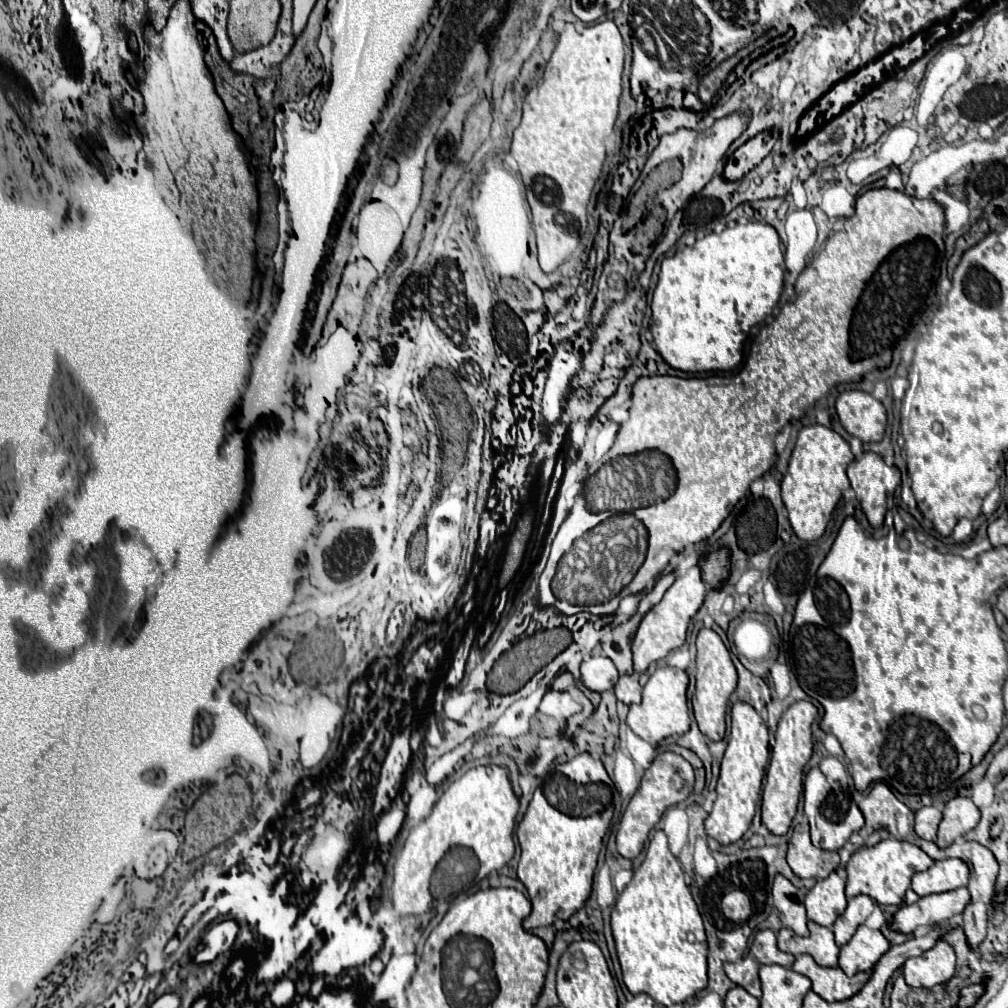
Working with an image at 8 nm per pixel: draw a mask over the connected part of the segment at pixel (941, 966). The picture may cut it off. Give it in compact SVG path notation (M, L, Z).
M940 941L940 945L934 945L928 949L928 953L920 957L912 957L904 963L904 979L910 987L936 987L946 983L954 977L954 965L956 965L956 953L946 943Z

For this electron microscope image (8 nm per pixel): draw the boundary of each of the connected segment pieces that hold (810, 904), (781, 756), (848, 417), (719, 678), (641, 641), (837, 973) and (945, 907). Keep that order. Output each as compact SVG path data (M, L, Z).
M830 873L826 879L820 879L806 895L808 919L818 925L832 927L832 923L844 913L844 909L844 881L838 877L838 873Z
M796 701L790 705L782 719L778 721L776 731L776 745L772 749L768 773L766 773L766 785L762 793L762 823L768 827L774 835L784 835L796 815L796 807L802 793L802 777L804 777L804 765L812 757L812 723L818 715L818 709L810 701Z
M844 391L836 399L836 411L844 429L860 441L882 441L886 409L866 391Z
M700 629L698 639L696 639L696 647L698 647L698 661L696 661L696 689L692 695L692 707L694 707L694 717L696 723L700 727L700 731L712 739L712 741L722 741L724 739L724 731L726 731L726 707L728 707L728 699L732 695L732 691L736 689L738 683L738 673L736 667L730 659L730 651L726 649L726 645L722 643L720 635L712 629Z
M698 565L690 567L682 577L676 579L676 583L672 583L672 587L664 593L662 601L646 613L646 617L642 619L642 623L638 627L638 633L632 641L636 673L644 673L650 663L654 663L658 659L664 659L668 655L668 651L684 645L688 623L698 613L698 609L702 607L702 603L706 599L706 593L708 593L708 587L702 579L702 571L700 571Z
M798 955L792 969L796 973L806 975L812 981L814 993L818 993L826 1001L850 999L872 977L872 971L864 971L848 977L840 967L820 967L810 955Z
M968 887L954 889L952 893L936 893L926 895L918 903L904 905L890 923L892 929L902 931L906 935L914 933L916 927L928 927L938 925L940 921L950 919L956 913L962 913L964 907L970 903L970 891Z

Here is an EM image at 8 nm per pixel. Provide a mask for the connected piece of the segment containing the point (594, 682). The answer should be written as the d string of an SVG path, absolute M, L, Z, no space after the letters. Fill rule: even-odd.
M598 655L598 657L586 657L582 661L582 683L594 691L606 691L612 689L614 683L618 681L618 669L612 663L612 659Z

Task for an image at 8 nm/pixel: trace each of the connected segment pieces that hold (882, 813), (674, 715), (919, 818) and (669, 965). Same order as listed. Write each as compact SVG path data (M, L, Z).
M876 783L870 793L858 803L860 811L864 813L864 819L866 819L866 825L864 825L864 835L870 835L874 833L876 829L888 829L892 833L892 837L896 839L908 839L908 837L902 837L896 829L896 815L902 813L906 815L910 821L914 819L914 813L896 799L896 795L884 785L884 783Z
M658 667L648 683L642 689L642 701L638 705L630 707L628 713L628 727L642 737L644 741L656 745L668 735L686 733L690 729L690 715L688 715L688 701L686 701L686 689L688 689L688 675L674 667Z
M922 807L916 811L916 823L914 831L918 837L926 841L936 841L938 833L938 823L942 821L942 811L936 807Z
M664 831L654 833L644 863L634 871L628 887L618 895L612 911L612 935L624 983L632 995L648 993L656 1003L670 1007L706 989L708 945L702 915L684 883L680 861L668 849Z

